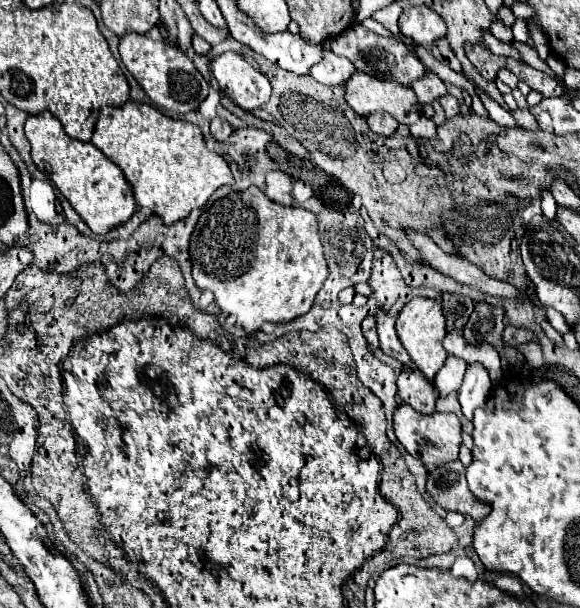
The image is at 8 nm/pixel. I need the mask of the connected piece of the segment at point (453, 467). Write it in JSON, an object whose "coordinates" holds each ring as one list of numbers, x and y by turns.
{"coordinates":[[450,461,442,467,436,467,432,473,428,473,426,491,446,511,458,511,480,521,490,513,490,503,482,503,470,495,464,473,466,467,460,461]]}

